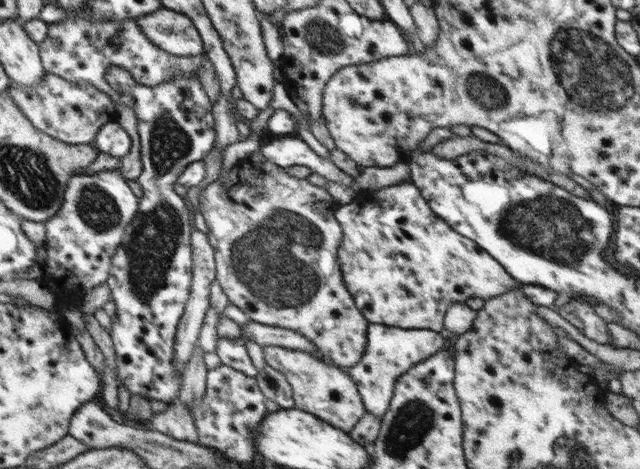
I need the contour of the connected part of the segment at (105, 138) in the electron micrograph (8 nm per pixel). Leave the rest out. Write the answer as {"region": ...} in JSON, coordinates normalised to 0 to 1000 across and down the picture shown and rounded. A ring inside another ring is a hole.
{"region":[[[183,254],[161,264],[152,279],[145,311],[153,324],[166,324],[184,339],[192,337],[205,316],[205,294],[183,262]]]}

